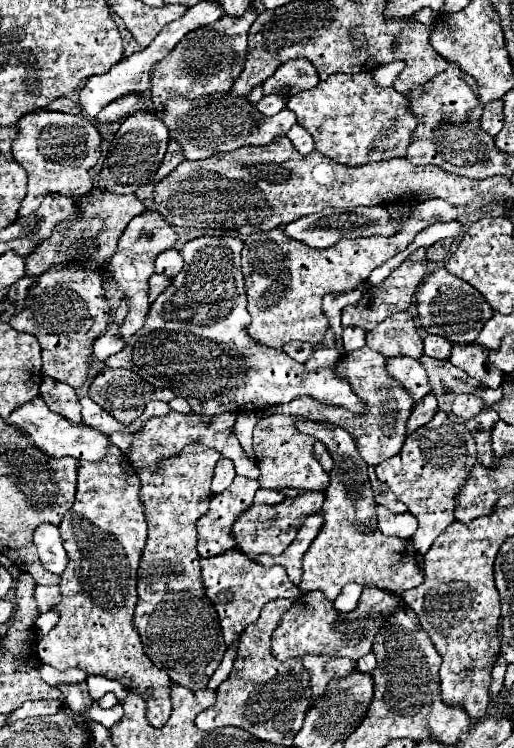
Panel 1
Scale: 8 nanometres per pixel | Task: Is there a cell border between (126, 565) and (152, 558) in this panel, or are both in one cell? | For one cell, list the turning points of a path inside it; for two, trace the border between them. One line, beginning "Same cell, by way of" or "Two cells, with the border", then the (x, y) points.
Two cells, with the border (139, 480), (141, 483), (139, 496), (147, 521), (148, 536), (138, 567), (136, 579), (138, 602), (133, 622), (143, 643)

